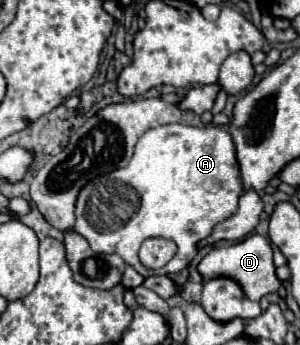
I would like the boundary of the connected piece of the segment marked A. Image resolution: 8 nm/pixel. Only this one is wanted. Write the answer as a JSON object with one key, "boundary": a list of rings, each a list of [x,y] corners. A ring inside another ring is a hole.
{"boundary":[[[185,124],[157,126],[157,128],[147,130],[147,132],[139,138],[139,142],[137,142],[137,146],[135,146],[135,154],[133,154],[131,162],[129,162],[125,168],[119,168],[119,170],[115,170],[115,172],[109,172],[109,174],[105,174],[105,176],[99,176],[99,178],[91,180],[91,182],[81,190],[81,194],[79,194],[79,198],[77,198],[77,210],[75,210],[75,214],[77,214],[75,232],[81,234],[81,236],[91,244],[91,248],[93,248],[95,252],[119,254],[119,256],[121,256],[127,264],[131,264],[141,276],[177,274],[177,272],[181,272],[183,268],[187,268],[187,264],[193,260],[193,256],[189,256],[189,254],[195,254],[195,252],[183,250],[183,234],[187,234],[187,238],[189,238],[189,232],[195,232],[195,240],[187,240],[187,242],[199,242],[197,236],[201,236],[201,240],[203,240],[203,238],[205,238],[205,230],[207,230],[207,234],[211,234],[211,230],[213,230],[213,226],[215,226],[217,222],[227,220],[227,218],[237,210],[237,202],[239,202],[239,196],[241,196],[243,192],[245,192],[245,188],[243,188],[243,182],[241,182],[241,176],[239,176],[239,162],[237,162],[237,156],[235,156],[235,144],[233,144],[231,134],[229,134],[223,126],[213,126],[213,124],[197,126],[197,128],[185,126]],[[147,238],[167,238],[167,240],[173,240],[173,242],[177,242],[179,250],[177,250],[177,254],[173,256],[173,260],[169,260],[163,268],[159,268],[159,270],[149,270],[149,268],[145,268],[145,266],[139,262],[139,246],[141,246],[141,242],[147,240]]]}

